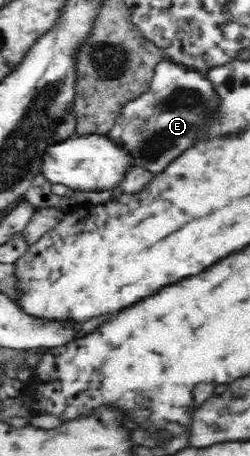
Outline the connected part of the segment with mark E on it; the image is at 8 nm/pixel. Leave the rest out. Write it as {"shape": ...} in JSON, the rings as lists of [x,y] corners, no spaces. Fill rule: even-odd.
{"shape":[[[165,59],[156,65],[149,89],[121,108],[106,137],[129,154],[133,166],[160,172],[169,161],[191,147],[195,139],[201,138],[214,119],[213,115],[222,112],[219,107],[221,96],[207,76],[197,69]]]}

